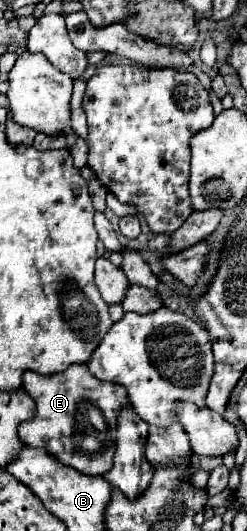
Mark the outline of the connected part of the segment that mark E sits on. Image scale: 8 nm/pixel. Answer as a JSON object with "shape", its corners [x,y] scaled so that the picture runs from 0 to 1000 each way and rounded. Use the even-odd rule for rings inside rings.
{"shape":[[[291,685],[283,693],[267,693],[267,701],[243,701],[219,708],[97,701],[89,727],[146,757],[138,787],[73,802],[73,821],[97,836],[186,844],[251,874],[275,874],[283,881],[364,896],[429,893],[453,881],[462,832],[470,832],[470,817],[462,817],[470,783],[518,750],[510,731],[494,731],[494,723],[462,719],[462,727],[421,727],[413,716],[397,716],[356,701],[348,685]],[[364,761],[413,776],[429,806],[389,806],[364,795],[356,787]]]}

